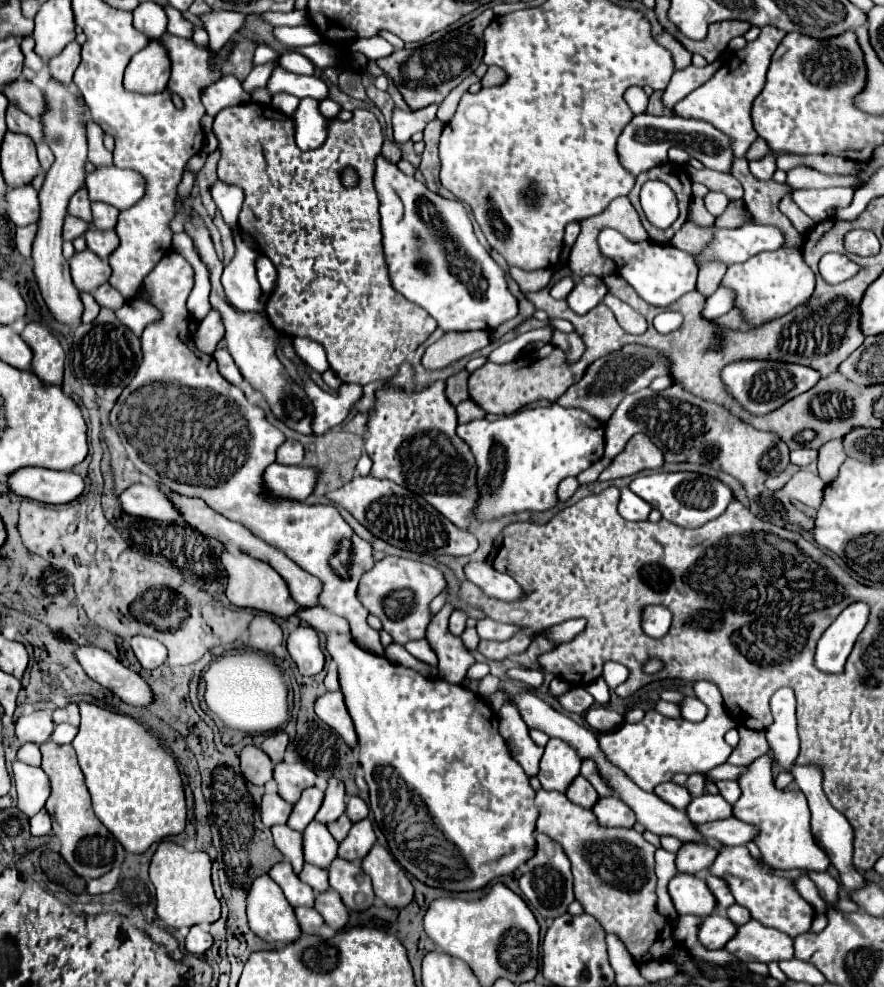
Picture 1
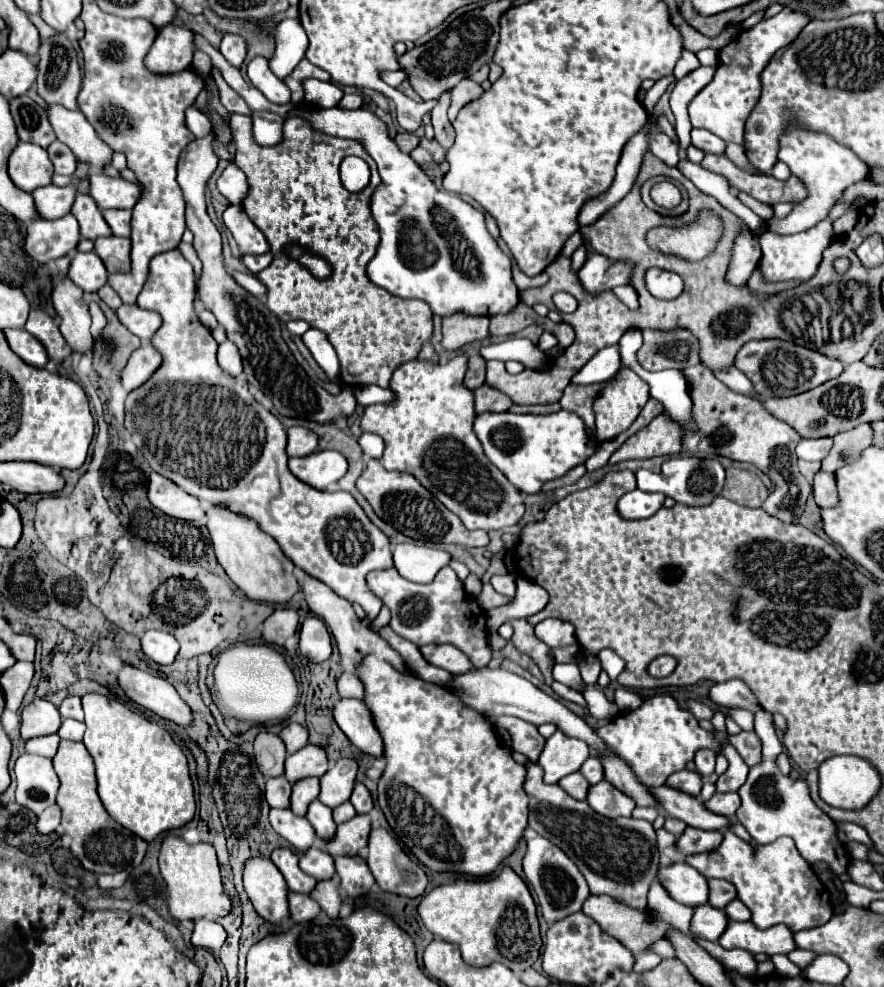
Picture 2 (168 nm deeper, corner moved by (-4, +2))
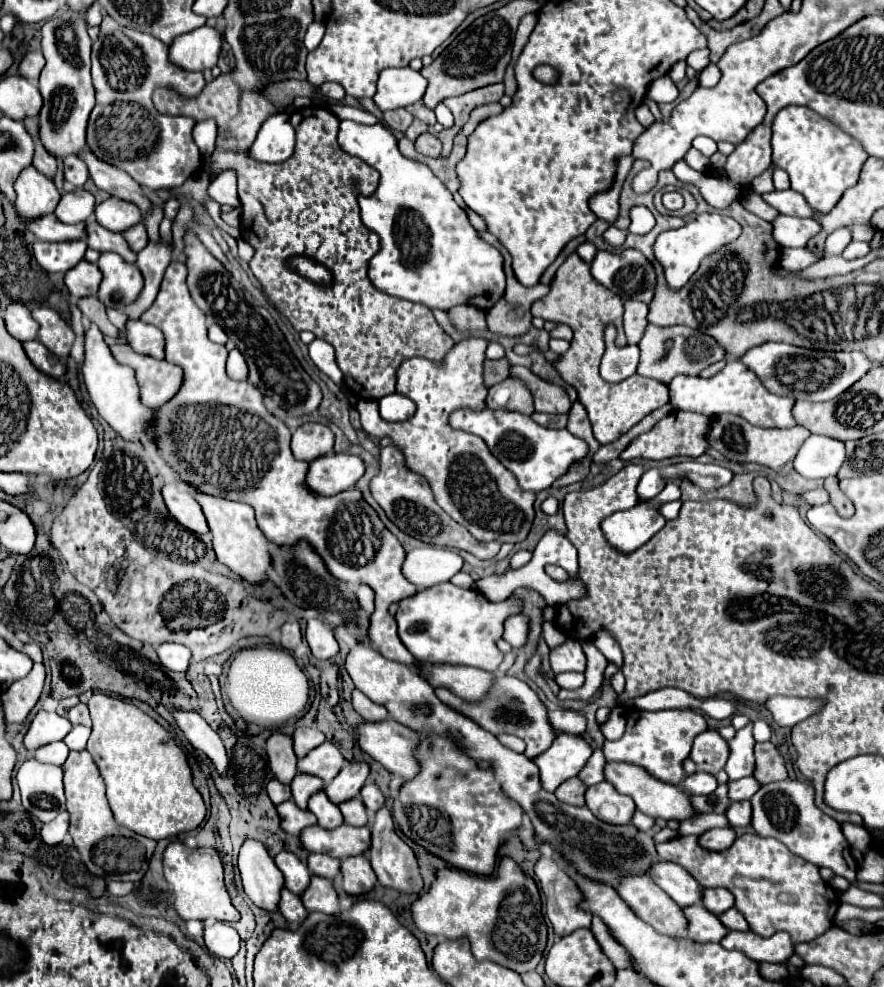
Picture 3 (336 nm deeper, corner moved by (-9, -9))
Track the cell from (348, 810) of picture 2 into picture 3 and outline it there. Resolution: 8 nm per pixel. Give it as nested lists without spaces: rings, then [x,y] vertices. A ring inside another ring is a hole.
[[[359,797],[343,801],[341,811],[343,811],[345,823],[349,823],[349,825],[367,825],[369,823],[369,813]]]

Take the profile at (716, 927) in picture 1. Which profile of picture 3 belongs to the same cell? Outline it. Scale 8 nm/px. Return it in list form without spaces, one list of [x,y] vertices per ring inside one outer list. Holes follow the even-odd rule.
[[[701,903],[681,909],[687,919],[687,937],[693,941],[715,941],[719,943],[727,935],[727,927],[721,925],[717,915],[703,909]]]

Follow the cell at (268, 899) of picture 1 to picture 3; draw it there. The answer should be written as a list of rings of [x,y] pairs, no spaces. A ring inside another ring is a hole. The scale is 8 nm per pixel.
[[[245,839],[237,857],[237,869],[247,897],[265,911],[277,911],[283,873],[261,841]]]

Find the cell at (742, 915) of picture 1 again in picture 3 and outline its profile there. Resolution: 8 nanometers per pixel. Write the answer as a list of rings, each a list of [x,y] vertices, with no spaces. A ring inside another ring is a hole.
[[[735,907],[727,909],[725,913],[721,913],[721,915],[719,915],[719,921],[721,921],[727,929],[735,929],[735,931],[747,931],[747,929],[749,929],[745,917],[743,917]]]

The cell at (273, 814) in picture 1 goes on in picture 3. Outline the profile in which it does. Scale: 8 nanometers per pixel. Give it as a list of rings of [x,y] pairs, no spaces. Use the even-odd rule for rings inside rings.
[[[271,779],[267,783],[267,793],[269,793],[269,797],[271,797],[271,801],[275,805],[279,805],[281,801],[291,799],[291,787],[289,785],[283,785],[279,779]]]

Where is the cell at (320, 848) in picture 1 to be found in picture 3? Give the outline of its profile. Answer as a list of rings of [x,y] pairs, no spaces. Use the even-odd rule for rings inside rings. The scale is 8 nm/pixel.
[[[323,789],[317,791],[317,793],[309,799],[309,809],[311,809],[311,813],[315,813],[317,823],[319,823],[323,829],[335,829],[335,827],[339,827],[339,825],[343,823],[343,815],[341,815],[339,805],[333,803]]]

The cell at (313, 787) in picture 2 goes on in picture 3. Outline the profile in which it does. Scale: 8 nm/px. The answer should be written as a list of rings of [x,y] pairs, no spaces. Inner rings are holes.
[[[297,773],[293,783],[291,783],[291,791],[293,791],[293,801],[305,809],[307,807],[307,801],[313,793],[319,791],[319,781],[315,775],[307,775],[307,773]]]

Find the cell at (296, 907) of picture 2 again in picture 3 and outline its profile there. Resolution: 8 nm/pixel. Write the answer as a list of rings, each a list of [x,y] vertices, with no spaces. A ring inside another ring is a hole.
[[[289,889],[281,891],[279,899],[279,913],[289,921],[289,923],[301,923],[307,917],[307,909],[303,907],[299,895],[293,895]]]

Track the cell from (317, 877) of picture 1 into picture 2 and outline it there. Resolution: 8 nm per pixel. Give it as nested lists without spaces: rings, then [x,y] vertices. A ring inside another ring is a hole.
[[[312,846],[302,858],[300,858],[300,868],[302,872],[306,872],[308,876],[320,880],[330,880],[334,878],[336,870],[334,870],[334,858],[330,858],[330,854],[326,854],[324,850],[320,850],[318,846]]]

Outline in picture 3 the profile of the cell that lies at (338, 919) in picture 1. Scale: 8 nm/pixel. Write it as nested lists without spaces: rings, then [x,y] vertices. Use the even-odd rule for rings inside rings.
[[[311,875],[311,885],[301,893],[301,901],[307,911],[323,911],[327,915],[339,913],[337,893],[329,879]]]

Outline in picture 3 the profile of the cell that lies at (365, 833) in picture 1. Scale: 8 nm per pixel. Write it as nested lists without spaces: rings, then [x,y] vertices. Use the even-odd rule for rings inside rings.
[[[343,823],[337,829],[329,831],[319,825],[311,825],[301,831],[299,841],[309,853],[325,853],[343,859],[361,855],[371,847],[371,829],[367,825],[353,827]]]

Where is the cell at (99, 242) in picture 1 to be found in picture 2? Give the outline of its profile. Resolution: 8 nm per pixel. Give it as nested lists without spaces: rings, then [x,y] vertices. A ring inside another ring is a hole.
[[[106,236],[94,240],[94,252],[102,258],[106,270],[112,272],[126,272],[130,268],[130,240],[118,236]]]

